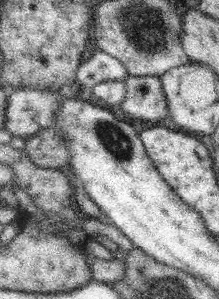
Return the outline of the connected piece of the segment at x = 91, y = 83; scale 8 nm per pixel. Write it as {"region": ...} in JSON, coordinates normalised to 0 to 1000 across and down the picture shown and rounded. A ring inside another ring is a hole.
{"region":[[[443,167],[379,207],[347,244],[347,268],[402,291],[434,291],[452,274],[571,271],[584,258],[575,224],[539,194]]]}

